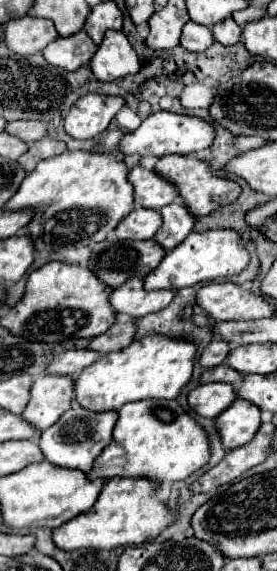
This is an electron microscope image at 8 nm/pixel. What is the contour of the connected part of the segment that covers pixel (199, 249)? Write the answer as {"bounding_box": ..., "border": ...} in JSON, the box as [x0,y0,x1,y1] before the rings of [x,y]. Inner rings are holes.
{"bounding_box":[143,230,249,290],"border":[[[207,230],[193,232],[173,250],[169,250],[161,264],[143,280],[145,290],[179,290],[193,286],[197,282],[217,282],[239,274],[249,264],[249,254],[245,246],[239,244],[239,236],[233,230]]]}

